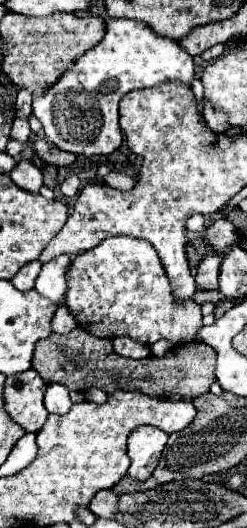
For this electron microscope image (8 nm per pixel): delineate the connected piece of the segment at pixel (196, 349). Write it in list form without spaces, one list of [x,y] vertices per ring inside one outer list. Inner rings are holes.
[[[76,327],[74,331],[66,335],[52,333],[48,339],[38,341],[32,367],[40,373],[40,377],[46,383],[62,383],[70,391],[86,391],[90,387],[98,387],[106,393],[120,389],[132,391],[140,389],[148,395],[166,395],[166,397],[180,397],[180,399],[194,399],[196,395],[202,395],[210,389],[210,385],[216,381],[214,367],[216,367],[216,355],[206,343],[192,341],[180,347],[172,347],[164,357],[146,357],[142,361],[126,359],[114,353],[112,339],[102,339],[96,335],[90,335],[86,329]],[[66,363],[76,363],[76,371],[72,375],[64,373],[62,367]]]

